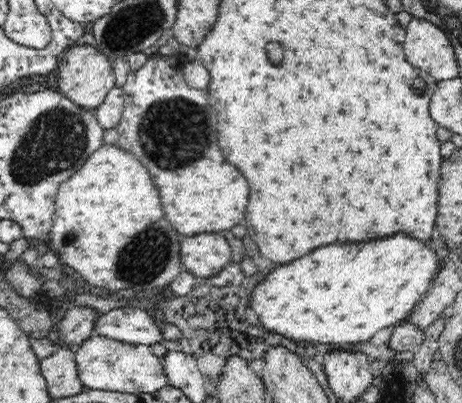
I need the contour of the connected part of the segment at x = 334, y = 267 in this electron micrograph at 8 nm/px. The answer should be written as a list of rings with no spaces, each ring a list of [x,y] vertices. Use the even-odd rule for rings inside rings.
[[[396,232],[386,238],[320,246],[298,260],[291,260],[267,272],[265,280],[252,293],[252,309],[266,329],[294,340],[334,344],[370,341],[382,328],[405,322],[428,292],[440,269],[438,266],[442,264],[430,242],[432,240],[421,240],[406,232]]]

